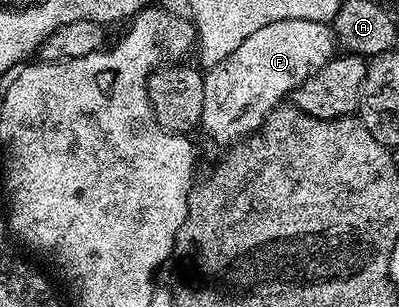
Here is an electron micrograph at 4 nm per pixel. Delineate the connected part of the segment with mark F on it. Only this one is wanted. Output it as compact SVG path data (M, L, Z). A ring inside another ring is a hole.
M281 19L253 31L225 59L203 73L205 107L202 132L219 133L226 143L235 143L263 125L263 120L294 94L295 88L315 70L336 56L335 30L328 22L309 19Z

